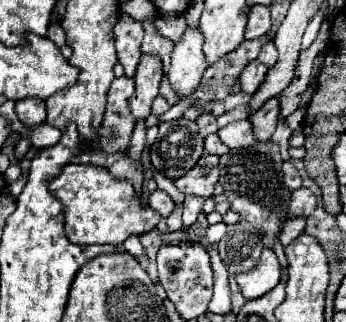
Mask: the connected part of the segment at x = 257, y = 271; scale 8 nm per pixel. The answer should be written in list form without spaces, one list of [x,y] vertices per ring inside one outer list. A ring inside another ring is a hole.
[[[265,246],[257,266],[247,274],[239,274],[237,284],[239,284],[245,300],[253,300],[253,298],[259,298],[259,296],[267,294],[269,290],[273,290],[275,284],[279,282],[279,276],[281,276],[279,260],[277,260],[275,252]]]

